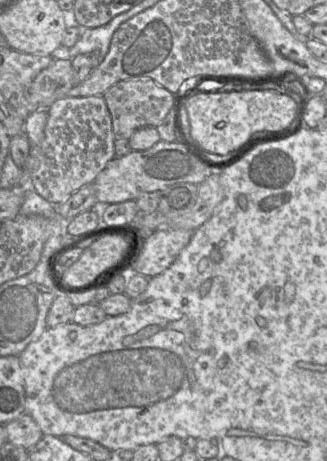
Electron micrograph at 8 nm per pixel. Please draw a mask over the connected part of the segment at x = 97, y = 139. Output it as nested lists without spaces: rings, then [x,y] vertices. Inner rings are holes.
[[[103,96],[71,97],[56,100],[48,109],[43,139],[31,147],[25,168],[30,176],[30,187],[51,204],[59,204],[86,184],[92,184],[97,175],[115,156],[111,116]]]

